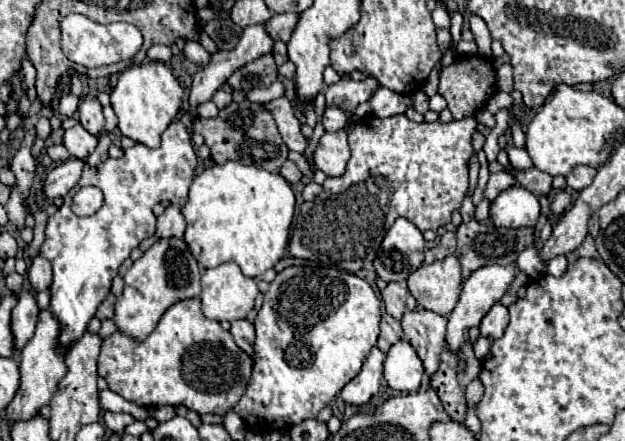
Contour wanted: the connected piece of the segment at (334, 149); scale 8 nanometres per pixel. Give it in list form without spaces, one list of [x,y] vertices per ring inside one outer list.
[[[346,131],[324,133],[318,149],[314,153],[316,169],[324,171],[326,177],[340,177],[346,171],[346,163],[350,159],[350,147],[346,141]]]

